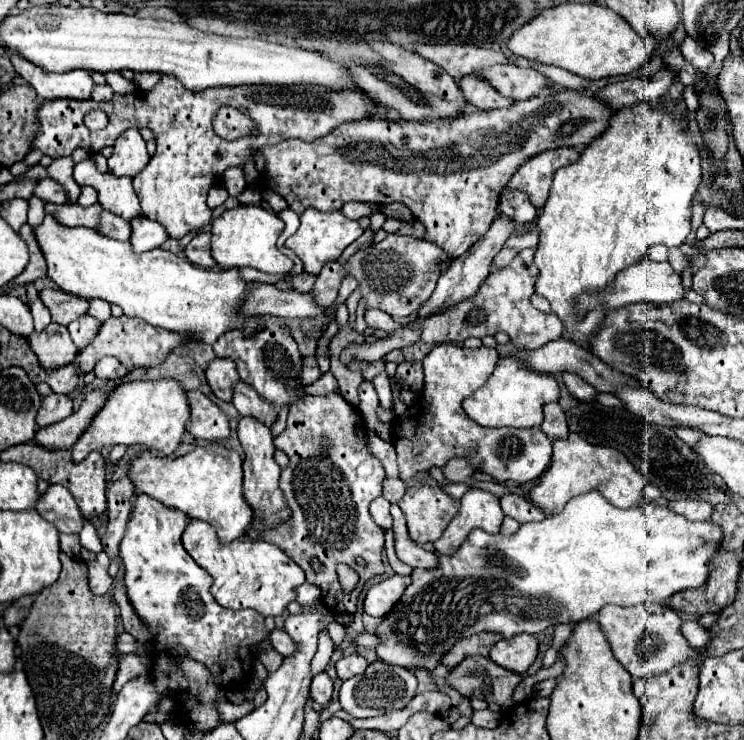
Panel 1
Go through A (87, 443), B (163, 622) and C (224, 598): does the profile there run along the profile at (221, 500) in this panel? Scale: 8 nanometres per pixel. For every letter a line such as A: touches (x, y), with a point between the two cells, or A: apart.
A: touches (159, 453)
B: touches (165, 505)
C: touches (215, 531)

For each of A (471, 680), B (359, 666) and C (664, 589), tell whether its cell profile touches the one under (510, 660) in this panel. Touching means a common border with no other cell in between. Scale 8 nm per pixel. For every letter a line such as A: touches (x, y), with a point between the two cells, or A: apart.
A: touches (504, 667)
B: apart
C: touches (518, 634)

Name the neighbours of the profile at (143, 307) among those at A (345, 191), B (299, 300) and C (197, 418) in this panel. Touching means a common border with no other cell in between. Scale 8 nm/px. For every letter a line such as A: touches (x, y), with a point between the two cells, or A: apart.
A: apart
B: touches (246, 300)
C: apart

